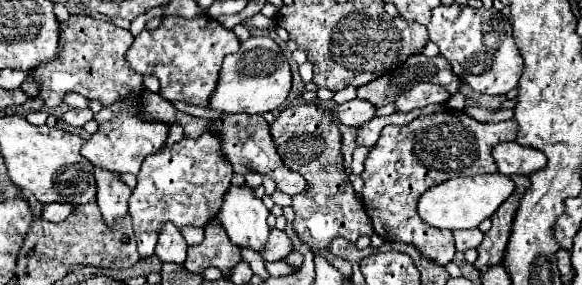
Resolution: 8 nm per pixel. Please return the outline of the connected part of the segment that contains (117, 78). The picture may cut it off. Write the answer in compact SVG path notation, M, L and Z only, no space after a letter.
M71 16L67 22L61 24L61 54L45 64L33 68L29 72L33 78L39 80L41 92L39 98L45 100L45 108L55 108L61 104L67 92L77 92L85 98L95 98L103 106L109 106L127 96L133 88L143 88L143 76L137 74L125 54L133 42L129 30L117 28L111 22L97 20L91 16Z

